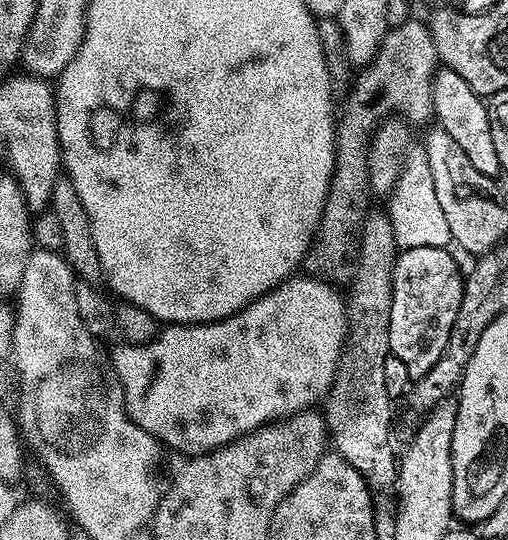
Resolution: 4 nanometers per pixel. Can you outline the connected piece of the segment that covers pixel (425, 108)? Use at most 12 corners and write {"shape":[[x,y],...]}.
{"shape":[[430,26],[390,28],[354,76],[312,279],[354,275],[373,207],[367,150],[384,119],[430,124],[440,66]]}

